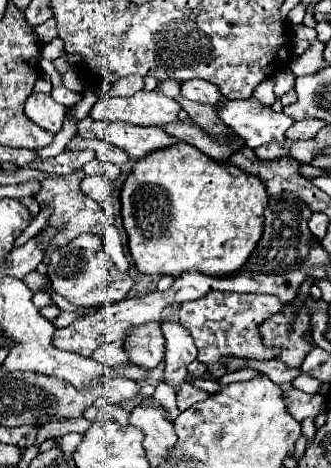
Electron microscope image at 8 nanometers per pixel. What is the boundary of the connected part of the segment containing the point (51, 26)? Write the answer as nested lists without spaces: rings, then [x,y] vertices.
[[[50,18],[50,20],[46,20],[44,24],[36,26],[36,34],[38,34],[38,38],[42,40],[42,44],[52,42],[52,40],[58,36],[58,34],[56,34],[56,20]]]

